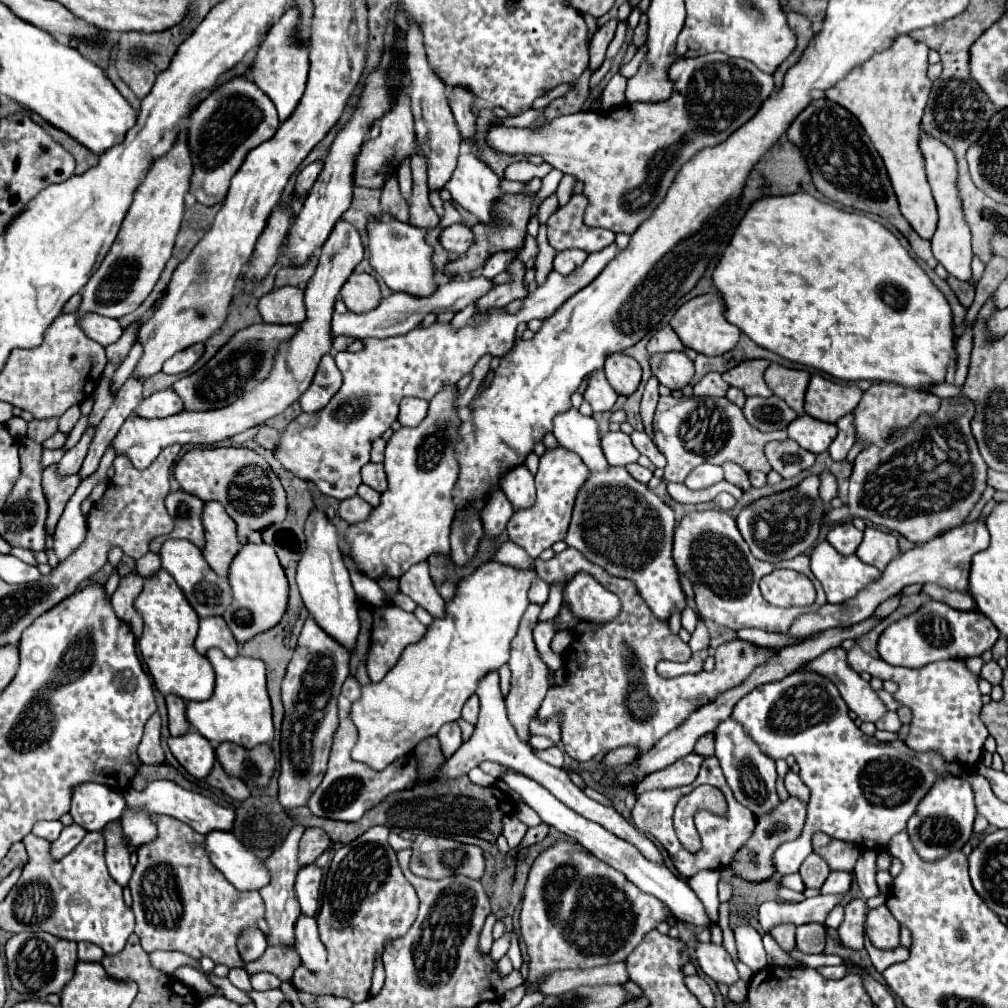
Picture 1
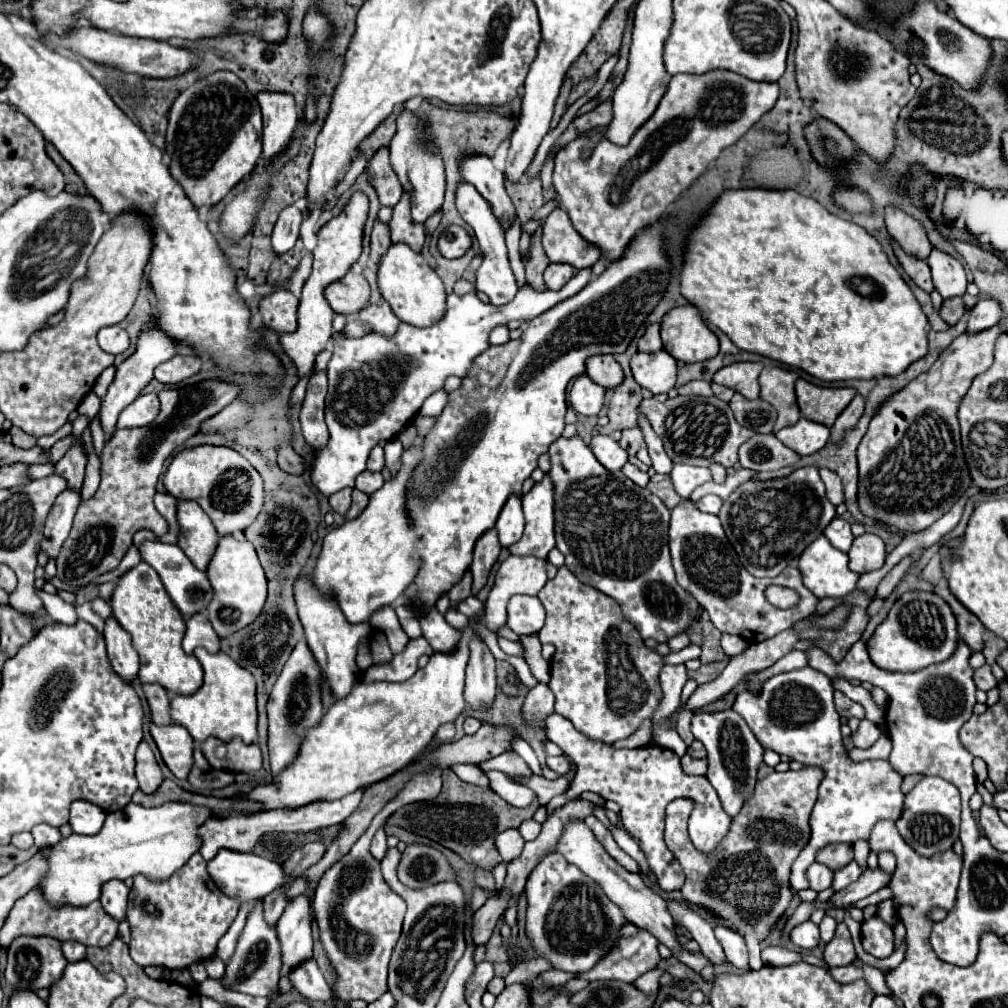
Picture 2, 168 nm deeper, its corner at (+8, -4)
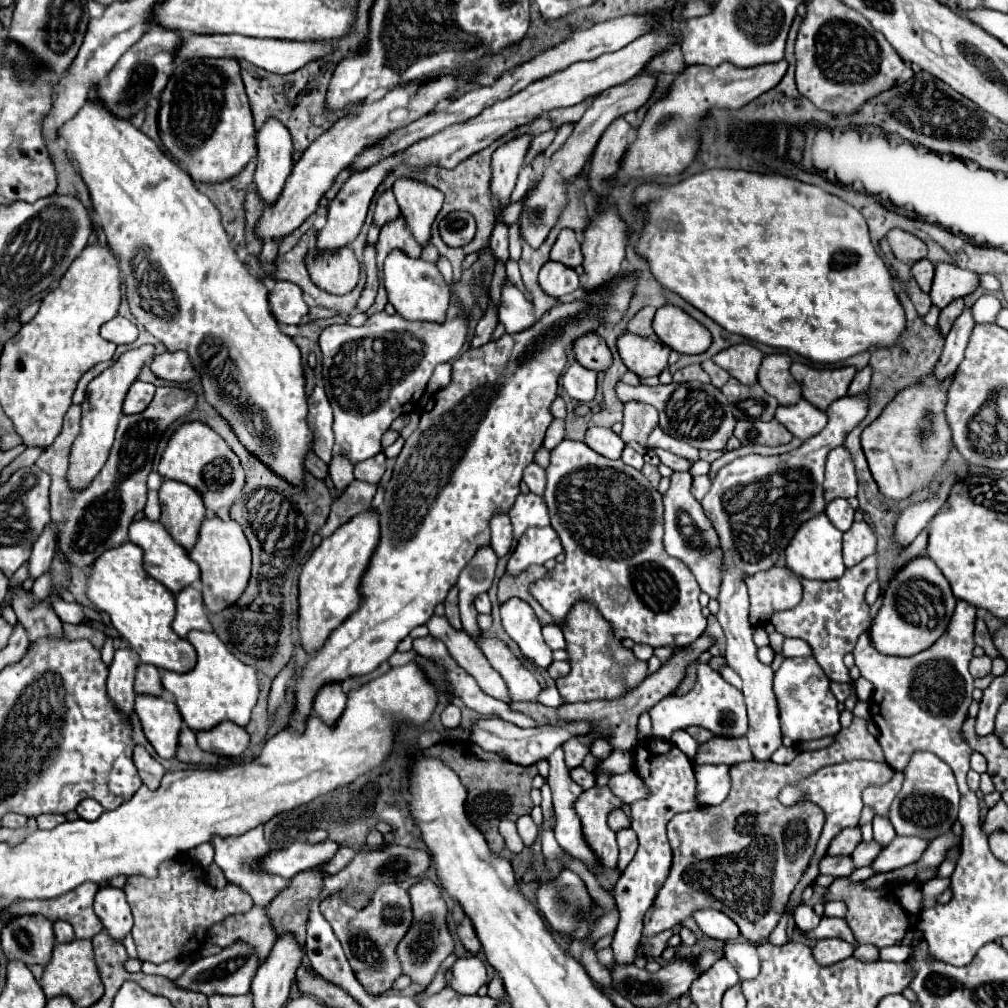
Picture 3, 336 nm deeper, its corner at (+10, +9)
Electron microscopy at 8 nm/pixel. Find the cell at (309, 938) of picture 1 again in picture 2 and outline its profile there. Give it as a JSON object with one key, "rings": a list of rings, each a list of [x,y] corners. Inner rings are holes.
{"rings":[[[311,958],[307,962],[301,962],[299,966],[295,966],[291,970],[289,980],[293,982],[293,988],[299,990],[311,1002],[325,1002],[325,1000],[333,998],[333,994],[329,990],[329,984],[323,978],[323,974],[321,974],[315,958]]]}

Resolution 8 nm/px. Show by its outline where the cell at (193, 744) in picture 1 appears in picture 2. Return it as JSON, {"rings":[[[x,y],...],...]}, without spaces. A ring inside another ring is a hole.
{"rings":[[[151,724],[151,736],[167,764],[167,768],[177,778],[187,778],[193,766],[193,738],[191,734],[177,724],[155,726]]]}

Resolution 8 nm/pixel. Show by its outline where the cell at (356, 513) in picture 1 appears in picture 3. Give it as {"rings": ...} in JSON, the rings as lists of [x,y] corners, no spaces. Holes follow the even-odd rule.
{"rings":[[[335,455],[333,461],[329,463],[329,471],[331,471],[331,481],[335,483],[337,489],[347,487],[355,477],[353,477],[353,463],[349,463],[349,459],[345,455]]]}

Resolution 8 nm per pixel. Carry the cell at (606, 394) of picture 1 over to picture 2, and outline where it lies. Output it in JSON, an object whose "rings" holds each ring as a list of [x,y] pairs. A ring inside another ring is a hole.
{"rings":[[[583,374],[573,382],[569,402],[577,414],[597,416],[605,404],[605,388],[601,388],[587,374]]]}

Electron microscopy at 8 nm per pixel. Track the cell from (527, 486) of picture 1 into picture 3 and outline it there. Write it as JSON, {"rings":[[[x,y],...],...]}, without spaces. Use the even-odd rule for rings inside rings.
{"rings":[[[497,515],[491,521],[491,549],[497,557],[503,557],[511,551],[513,545],[513,531],[511,531],[509,515]]]}

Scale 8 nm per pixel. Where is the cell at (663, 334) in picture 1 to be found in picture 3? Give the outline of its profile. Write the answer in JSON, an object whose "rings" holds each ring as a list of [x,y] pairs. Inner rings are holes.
{"rings":[[[645,307],[645,309],[641,309],[635,317],[629,319],[627,329],[629,329],[631,333],[635,333],[635,335],[641,335],[641,337],[653,335],[653,329],[651,329],[653,315],[655,315],[655,307]]]}

